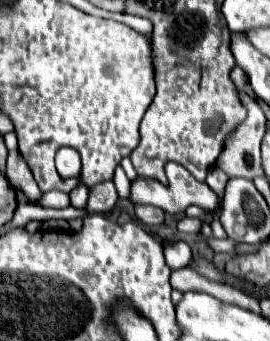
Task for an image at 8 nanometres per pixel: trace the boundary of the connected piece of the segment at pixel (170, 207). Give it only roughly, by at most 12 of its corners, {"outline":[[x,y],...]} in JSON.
{"outline":[[171,162],[169,186],[137,178],[131,202],[179,214],[189,204],[213,210],[217,194]]}

